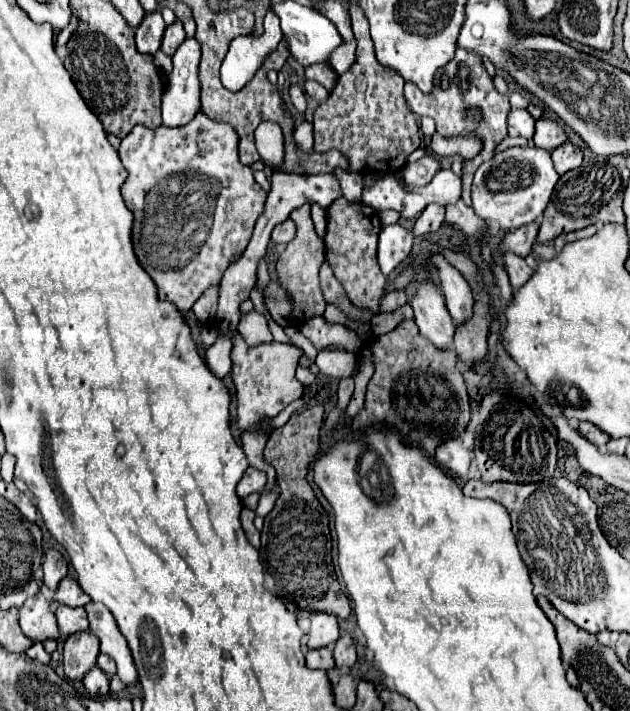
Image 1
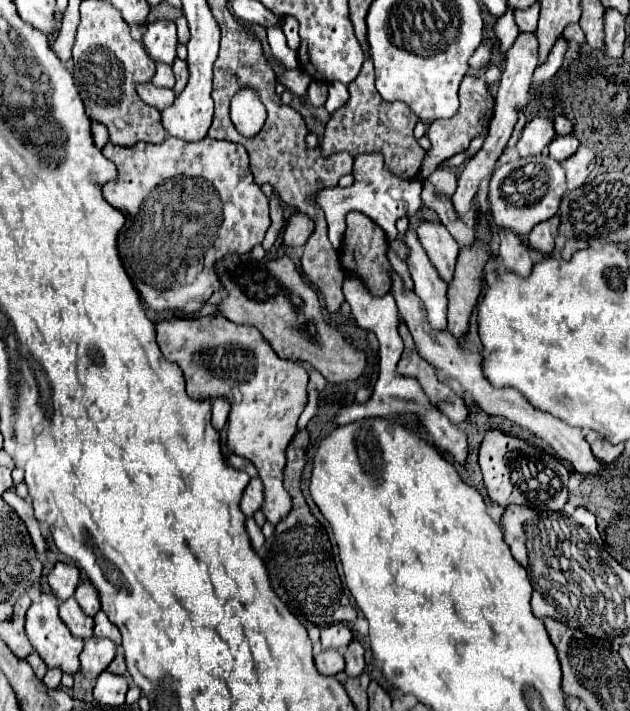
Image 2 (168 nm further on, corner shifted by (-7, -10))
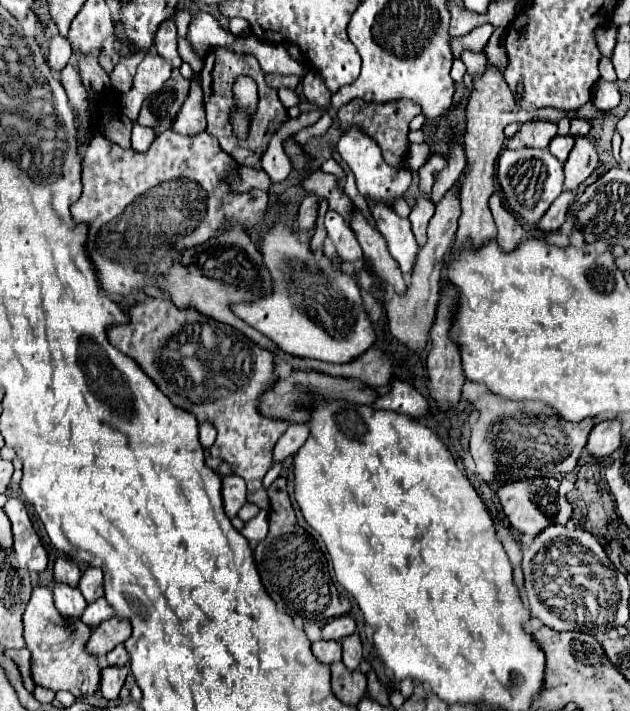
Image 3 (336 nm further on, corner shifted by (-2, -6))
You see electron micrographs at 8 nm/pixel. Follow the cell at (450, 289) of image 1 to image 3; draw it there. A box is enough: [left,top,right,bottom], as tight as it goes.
[410,198,434,246]

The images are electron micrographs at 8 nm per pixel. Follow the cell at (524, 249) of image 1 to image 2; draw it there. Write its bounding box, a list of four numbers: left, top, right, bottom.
[529,216,559,254]

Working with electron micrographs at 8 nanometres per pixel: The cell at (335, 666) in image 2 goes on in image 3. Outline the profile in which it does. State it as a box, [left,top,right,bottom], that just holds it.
[312,640,342,664]

